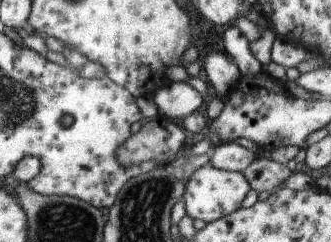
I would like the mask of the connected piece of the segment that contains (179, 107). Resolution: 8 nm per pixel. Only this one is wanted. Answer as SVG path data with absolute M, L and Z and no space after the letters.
M169 82L152 93L158 116L180 122L191 112L197 111L203 102L202 95L186 82Z

